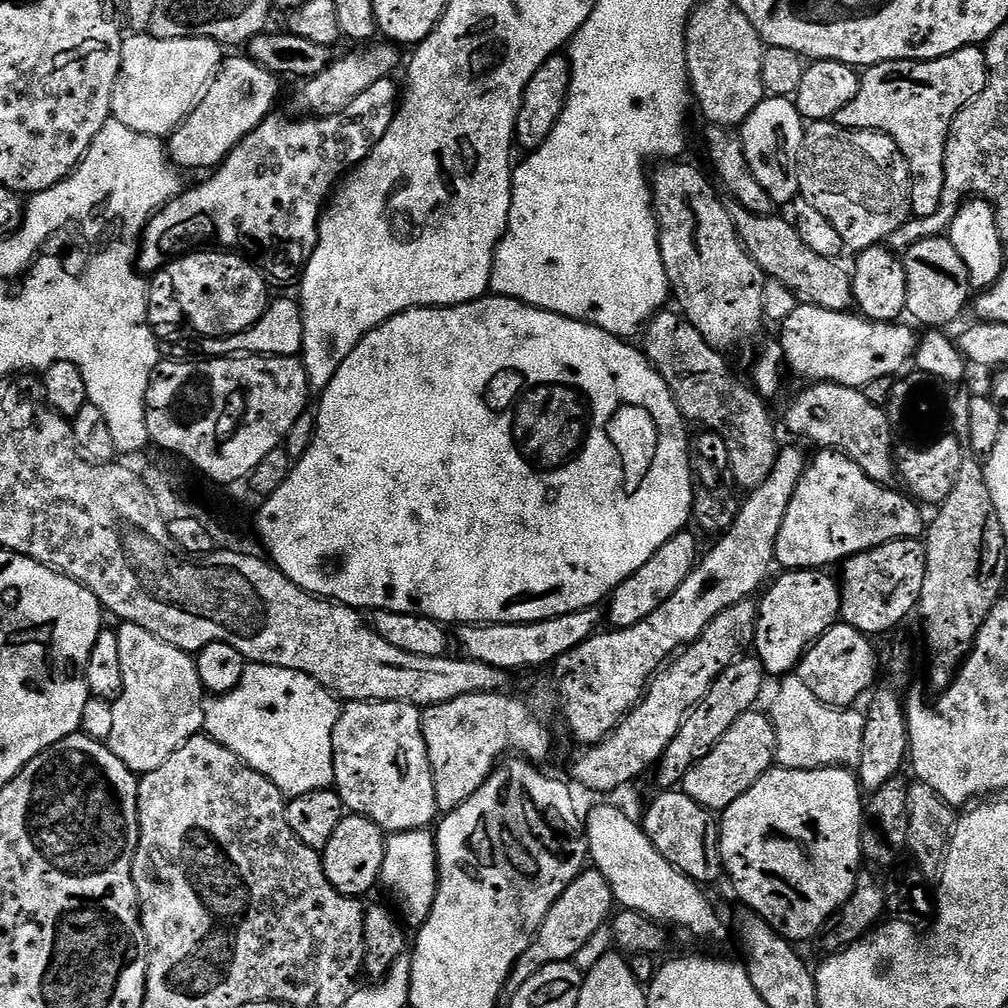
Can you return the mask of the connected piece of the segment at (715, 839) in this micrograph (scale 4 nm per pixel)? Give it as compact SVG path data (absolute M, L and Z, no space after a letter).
M664 790L648 804L644 812L642 827L646 838L683 876L688 876L701 886L715 882L725 875L720 853L720 826L717 817L704 808L694 798L682 790Z

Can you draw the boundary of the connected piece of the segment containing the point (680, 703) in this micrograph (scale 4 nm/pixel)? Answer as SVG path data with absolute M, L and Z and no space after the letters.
M743 600L730 610L722 610L692 644L652 677L639 700L606 739L583 749L572 768L572 776L588 792L616 792L636 780L644 771L659 764L660 756L674 742L682 722L706 698L710 686L734 662L745 659L756 642L757 605Z

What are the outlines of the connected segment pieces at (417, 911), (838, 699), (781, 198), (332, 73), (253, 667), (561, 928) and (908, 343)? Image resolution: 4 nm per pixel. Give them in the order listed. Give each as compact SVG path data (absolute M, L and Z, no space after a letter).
M421 830L389 835L384 846L384 861L380 878L383 887L388 887L392 891L393 898L400 903L399 911L402 916L402 911L404 911L403 919L407 927L412 930L419 929L420 925L426 922L436 897L438 877L436 875L436 842L433 833Z
M837 622L832 627L827 628L820 635L815 644L805 652L804 657L800 659L798 675L802 682L806 682L806 687L810 689L810 694L814 698L831 708L851 709L856 704L855 700L867 690L871 689L877 683L876 676L876 652L872 649L873 641L865 636L863 632L854 630L854 626Z
M772 96L762 101L742 126L746 162L754 178L758 178L762 190L766 190L766 194L770 194L770 198L778 206L783 206L800 195L796 163L805 127L805 121L800 119L795 103L782 96Z
M372 42L361 52L352 52L349 56L333 59L326 70L322 70L320 76L315 76L312 80L303 81L299 85L300 93L296 96L296 104L301 108L301 113L312 118L323 118L338 114L362 90L370 90L374 82L389 79L393 75L392 71L400 64L401 49L391 42Z
M249 663L234 690L207 701L203 731L291 798L335 785L334 726L341 707L327 688L298 670Z
M595 870L581 872L578 878L574 878L574 882L570 882L570 886L566 886L562 898L558 898L558 902L550 906L550 914L546 914L534 942L530 942L526 954L518 958L504 987L505 993L517 992L519 988L526 986L526 982L530 982L530 978L534 978L534 974L538 974L546 966L575 961L578 950L582 950L582 946L590 942L590 938L598 929L609 923L613 912L614 901L610 882L606 882L606 878L602 878L602 874Z
M800 304L779 325L780 348L783 363L796 376L808 380L804 382L831 382L841 384L847 388L858 388L863 390L868 383L876 378L895 377L901 371L904 363L913 359L916 345L918 343L917 333L912 333L904 325L904 322L893 322L891 324L877 324L864 319L859 314L851 311L835 312L834 310L822 310L818 306Z

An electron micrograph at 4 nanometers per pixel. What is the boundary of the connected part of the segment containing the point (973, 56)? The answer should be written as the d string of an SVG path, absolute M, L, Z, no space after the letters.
M983 47L963 48L937 60L882 62L861 75L858 94L834 117L839 128L885 132L902 150L912 172L912 216L934 214L942 202L944 155L954 118L988 81L988 58Z

